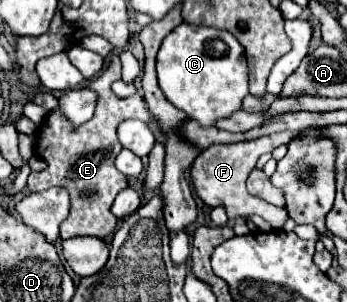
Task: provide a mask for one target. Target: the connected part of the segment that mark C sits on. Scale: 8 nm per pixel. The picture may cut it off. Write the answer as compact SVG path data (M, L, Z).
M183 22L169 32L157 54L157 76L167 100L203 126L213 126L215 120L237 112L249 94L243 46L229 30L213 26Z

